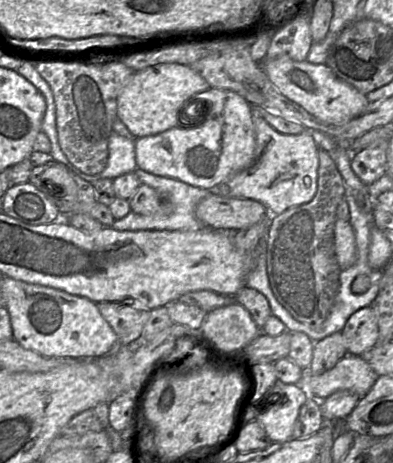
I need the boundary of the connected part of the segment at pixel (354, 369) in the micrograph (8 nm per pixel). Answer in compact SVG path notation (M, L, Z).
M346 355L332 369L320 375L303 370L302 378L295 385L306 393L308 399L324 401L339 390L347 390L362 397L377 378L375 371L361 356Z

